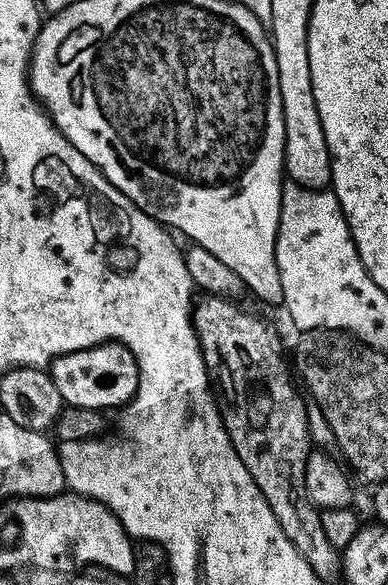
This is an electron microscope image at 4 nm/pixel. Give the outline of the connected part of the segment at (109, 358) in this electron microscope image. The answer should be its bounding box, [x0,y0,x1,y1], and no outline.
[51,343,139,412]

